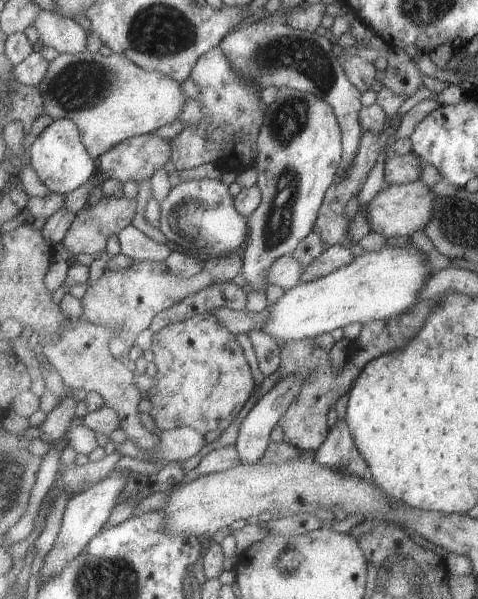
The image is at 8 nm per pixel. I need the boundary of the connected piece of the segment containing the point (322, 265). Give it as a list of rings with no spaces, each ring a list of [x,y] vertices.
[[[335,244],[313,260],[301,276],[301,281],[310,282],[349,265],[356,256],[345,246]]]

